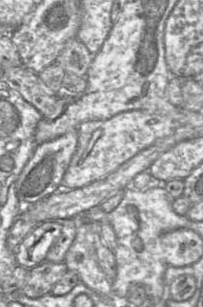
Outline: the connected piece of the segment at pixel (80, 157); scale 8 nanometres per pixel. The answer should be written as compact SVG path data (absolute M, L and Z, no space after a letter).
M141 110L121 112L107 120L86 121L78 127L78 143L60 188L82 188L114 172L158 139L171 135L178 125L169 117Z

